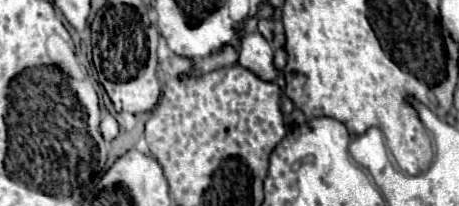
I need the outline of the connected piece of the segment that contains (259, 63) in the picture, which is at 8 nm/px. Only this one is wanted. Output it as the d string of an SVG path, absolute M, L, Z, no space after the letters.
M261 33L243 35L239 45L239 65L247 67L265 81L273 81L277 77L277 69L273 65L273 49Z

